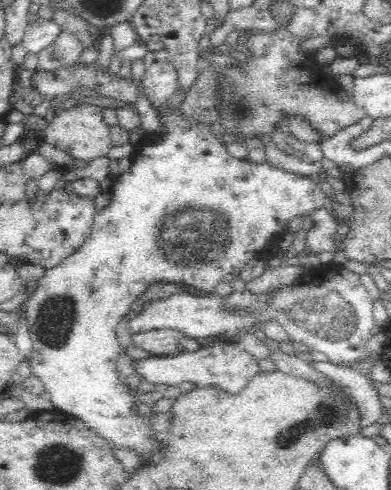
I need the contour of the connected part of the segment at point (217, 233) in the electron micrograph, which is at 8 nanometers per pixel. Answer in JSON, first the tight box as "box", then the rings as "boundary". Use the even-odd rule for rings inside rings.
{"box":[25,108,327,459],"boundary":[[[174,108],[172,110],[162,111],[158,112],[158,117],[160,117],[160,121],[162,123],[163,132],[155,133],[153,134],[154,137],[157,137],[153,143],[149,141],[149,143],[146,143],[145,145],[141,145],[139,149],[134,150],[133,154],[131,155],[132,159],[132,165],[130,169],[127,171],[127,173],[121,173],[117,175],[114,179],[112,179],[112,186],[110,187],[111,194],[113,194],[113,201],[111,201],[111,205],[107,207],[107,209],[103,209],[101,213],[96,213],[94,215],[92,225],[90,227],[89,235],[85,238],[85,241],[81,244],[81,247],[71,255],[68,255],[63,261],[61,261],[60,264],[54,265],[50,268],[45,268],[45,273],[43,273],[43,277],[41,277],[38,281],[37,290],[35,291],[35,294],[27,301],[25,304],[25,313],[27,317],[27,325],[30,332],[30,340],[32,341],[32,347],[33,350],[31,351],[31,360],[30,360],[30,369],[33,375],[36,375],[43,383],[44,383],[44,391],[49,395],[49,399],[51,400],[51,403],[53,403],[54,407],[59,410],[65,411],[65,413],[74,416],[77,420],[81,421],[83,424],[85,424],[90,429],[93,429],[95,433],[98,435],[101,435],[104,439],[107,439],[110,441],[110,444],[118,445],[118,446],[127,446],[129,448],[133,448],[133,450],[137,450],[137,452],[141,453],[141,457],[146,459],[148,458],[149,451],[152,452],[154,450],[154,447],[157,446],[157,443],[159,443],[160,436],[152,437],[151,431],[150,431],[150,418],[146,417],[145,415],[138,415],[137,412],[135,412],[135,403],[134,403],[134,395],[129,392],[129,386],[121,383],[119,381],[119,378],[117,377],[117,372],[115,372],[115,365],[116,361],[121,356],[121,348],[120,344],[118,343],[117,337],[116,337],[116,328],[118,327],[118,324],[122,321],[124,316],[128,313],[130,310],[132,304],[134,301],[138,300],[142,297],[144,292],[153,284],[155,283],[177,283],[177,284],[183,284],[187,285],[190,288],[193,288],[193,290],[197,291],[198,294],[208,294],[215,291],[215,287],[217,287],[220,282],[227,282],[230,284],[230,282],[234,279],[237,279],[241,269],[244,267],[245,264],[247,264],[252,259],[267,259],[268,256],[271,255],[271,253],[267,252],[265,247],[269,244],[273,244],[277,236],[281,235],[284,231],[285,225],[287,225],[287,222],[290,219],[295,219],[295,217],[304,217],[307,215],[307,221],[309,218],[309,213],[311,213],[314,209],[319,209],[321,207],[324,207],[327,201],[325,201],[326,197],[324,196],[323,192],[320,189],[320,186],[317,184],[317,178],[314,177],[308,177],[303,176],[301,174],[295,174],[293,172],[287,172],[285,170],[282,170],[281,168],[277,168],[275,166],[270,165],[266,160],[262,162],[261,164],[252,163],[249,160],[245,159],[239,159],[231,156],[229,152],[226,149],[226,144],[221,140],[221,138],[217,138],[211,132],[209,126],[207,125],[201,125],[200,123],[195,123],[194,121],[188,121],[188,119],[182,119],[180,115],[178,115],[178,108]]]}

